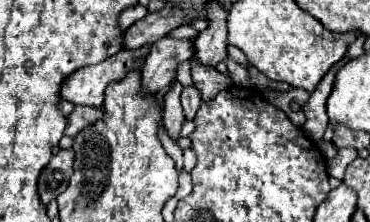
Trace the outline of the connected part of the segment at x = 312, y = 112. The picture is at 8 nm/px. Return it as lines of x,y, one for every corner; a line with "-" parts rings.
342,59
342,63
336,63
334,67
330,67
330,71
326,73
326,79
322,79
322,83
318,83
318,87
310,93
310,99
302,105
302,111
306,115
306,123
302,125
302,131
306,133
308,139
312,141
320,141
326,125
328,125
328,117
326,117
326,99
332,91
332,83
334,83
334,75
336,71
346,63
348,59

